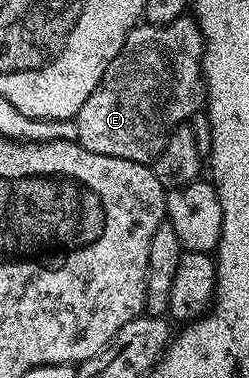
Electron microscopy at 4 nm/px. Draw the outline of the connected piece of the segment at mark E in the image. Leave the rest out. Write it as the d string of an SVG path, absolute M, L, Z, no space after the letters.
M184 16L165 25L137 25L129 32L119 55L108 63L99 86L74 117L76 141L91 153L127 158L140 164L153 163L170 133L178 125L190 121L206 101L204 76L201 74L203 52L204 36L192 17Z

